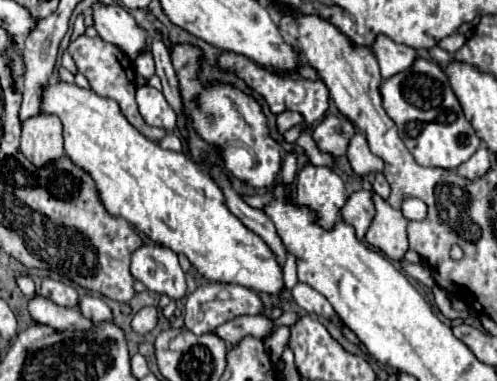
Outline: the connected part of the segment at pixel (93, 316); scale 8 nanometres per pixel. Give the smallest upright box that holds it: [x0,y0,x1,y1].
[78,295,112,323]

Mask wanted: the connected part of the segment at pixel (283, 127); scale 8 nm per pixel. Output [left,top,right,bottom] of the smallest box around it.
[276,111,302,133]

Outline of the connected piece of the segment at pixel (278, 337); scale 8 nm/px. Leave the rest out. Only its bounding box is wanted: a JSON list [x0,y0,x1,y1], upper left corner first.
[264,327,290,363]

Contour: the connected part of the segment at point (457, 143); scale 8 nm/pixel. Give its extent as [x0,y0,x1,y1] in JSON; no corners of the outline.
[380,59,480,169]

